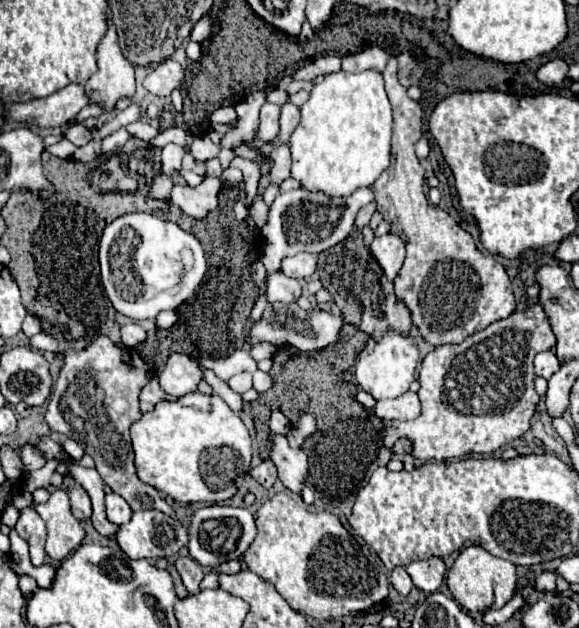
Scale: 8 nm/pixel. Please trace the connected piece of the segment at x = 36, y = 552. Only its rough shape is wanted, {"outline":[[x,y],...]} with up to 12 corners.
{"outline":[[22,508],[16,532],[30,544],[30,560],[42,566],[46,526],[34,508]]}

